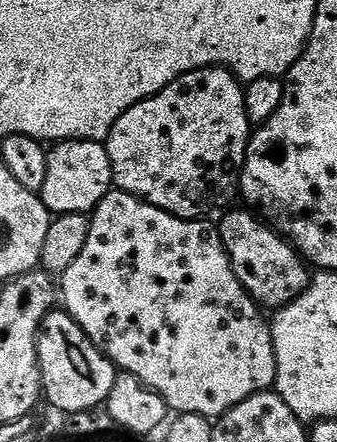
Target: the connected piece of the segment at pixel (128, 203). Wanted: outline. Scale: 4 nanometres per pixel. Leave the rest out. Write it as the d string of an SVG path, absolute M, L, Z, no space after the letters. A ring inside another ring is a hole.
M111 191L108 195L104 195L102 202L94 208L93 213L89 214L89 219L90 230L88 239L84 242L84 251L80 251L79 257L72 262L72 267L68 267L68 271L60 274L60 305L64 312L82 328L84 335L88 335L90 342L114 366L123 373L132 374L137 381L156 391L160 399L164 399L167 410L178 415L191 413L217 419L223 417L232 407L244 403L244 399L274 389L276 355L267 318L262 318L263 310L258 302L250 298L250 294L236 279L234 268L230 266L230 256L222 245L221 237L211 226L210 229L206 226L205 220L185 221L165 213L164 210L148 204L147 201L141 201L131 193L121 191Z

